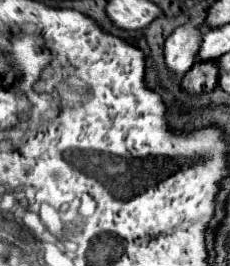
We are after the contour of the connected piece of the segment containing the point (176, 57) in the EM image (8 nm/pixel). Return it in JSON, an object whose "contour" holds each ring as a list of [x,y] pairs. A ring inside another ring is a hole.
{"contour":[[[201,25],[177,27],[167,37],[163,47],[163,59],[167,71],[173,75],[185,75],[195,63],[199,41],[201,41]]]}

